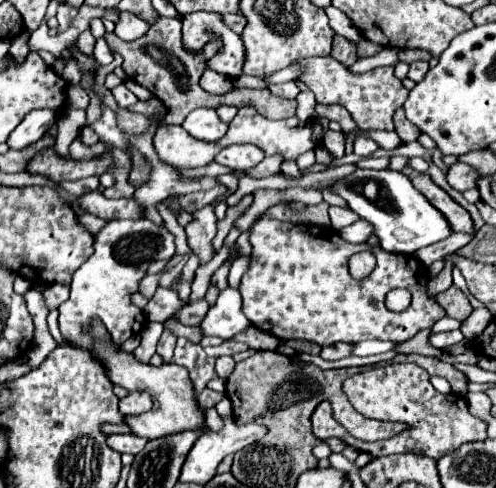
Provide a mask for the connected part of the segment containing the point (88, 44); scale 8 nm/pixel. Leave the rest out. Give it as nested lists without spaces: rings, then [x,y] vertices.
[[[84,31],[84,33],[80,35],[80,39],[78,39],[76,47],[78,47],[78,51],[80,51],[82,55],[86,55],[86,57],[94,57],[94,55],[92,55],[94,43],[96,43],[96,39],[92,37],[92,33],[90,33],[90,31]]]

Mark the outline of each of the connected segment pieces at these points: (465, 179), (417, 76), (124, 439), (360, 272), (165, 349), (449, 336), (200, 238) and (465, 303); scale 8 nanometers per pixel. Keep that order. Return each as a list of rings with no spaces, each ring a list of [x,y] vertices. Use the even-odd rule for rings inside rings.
[[[454,163],[448,171],[448,183],[458,189],[458,191],[466,191],[466,189],[474,189],[476,181],[480,179],[480,173],[470,167],[468,163]]]
[[[416,61],[416,63],[410,65],[410,73],[408,73],[408,77],[410,77],[414,83],[420,83],[420,81],[424,79],[426,71],[428,71],[428,63],[426,63],[426,61]]]
[[[126,433],[126,435],[110,435],[108,437],[108,447],[118,451],[118,453],[140,453],[144,449],[144,445],[148,443],[144,437],[136,437],[132,433]]]
[[[369,251],[353,255],[349,260],[349,271],[352,277],[357,280],[367,277],[375,266],[367,266],[374,264],[375,257]]]
[[[164,329],[162,337],[160,337],[160,345],[158,345],[158,353],[164,357],[164,361],[172,359],[174,347],[176,347],[176,335],[170,329]]]
[[[448,331],[448,333],[436,333],[436,335],[432,333],[430,335],[430,343],[434,347],[438,347],[438,349],[448,349],[448,347],[452,347],[452,345],[456,345],[460,341],[462,341],[460,331]]]
[[[206,205],[204,209],[198,209],[192,215],[194,215],[194,221],[186,225],[188,245],[192,253],[200,259],[200,265],[204,265],[214,255],[212,239],[216,235],[216,215],[214,215],[212,205]]]
[[[452,285],[450,289],[446,289],[444,293],[436,295],[436,301],[438,301],[440,307],[444,307],[446,317],[464,321],[464,319],[468,317],[468,313],[472,313],[470,301],[468,301],[466,295],[464,295],[458,287],[454,287],[454,285]]]

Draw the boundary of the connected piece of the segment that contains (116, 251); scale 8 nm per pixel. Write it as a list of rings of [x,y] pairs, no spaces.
[[[146,217],[108,221],[94,237],[94,255],[90,255],[88,261],[74,273],[68,301],[58,307],[58,323],[64,339],[78,345],[80,349],[88,349],[88,345],[92,345],[92,339],[88,337],[88,325],[94,317],[104,323],[112,335],[112,341],[118,345],[140,333],[146,325],[146,317],[144,311],[130,301],[130,297],[138,291],[140,281],[154,261],[168,261],[174,255],[174,235],[164,225],[156,225]]]

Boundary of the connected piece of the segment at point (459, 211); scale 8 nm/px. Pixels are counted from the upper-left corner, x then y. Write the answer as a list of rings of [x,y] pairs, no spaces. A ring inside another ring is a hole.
[[[422,173],[422,175],[414,177],[412,185],[416,185],[416,189],[420,189],[420,193],[424,193],[424,197],[428,197],[428,201],[432,201],[432,205],[436,205],[436,209],[446,217],[446,221],[448,221],[452,231],[470,233],[470,235],[476,233],[468,211],[464,207],[460,207],[444,189],[440,189],[430,179],[428,173]]]

